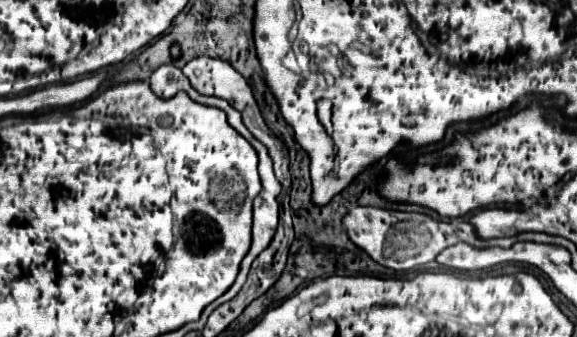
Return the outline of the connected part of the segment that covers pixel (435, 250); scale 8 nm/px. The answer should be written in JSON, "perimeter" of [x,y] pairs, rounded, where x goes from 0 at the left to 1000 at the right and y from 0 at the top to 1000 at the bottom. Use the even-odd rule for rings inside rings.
{"perimeter":[[[614,614],[593,650],[593,668],[607,715],[631,739],[652,780],[679,804],[711,804],[756,769],[756,757],[790,721],[811,721],[832,733],[839,715],[821,697],[821,680],[808,656],[756,656],[735,632],[700,632],[655,614]]]}

